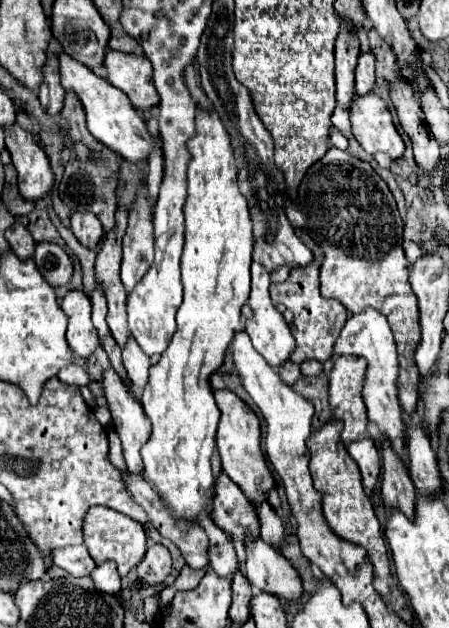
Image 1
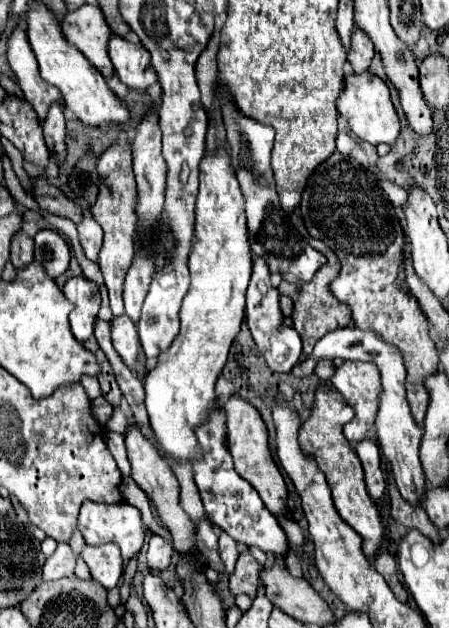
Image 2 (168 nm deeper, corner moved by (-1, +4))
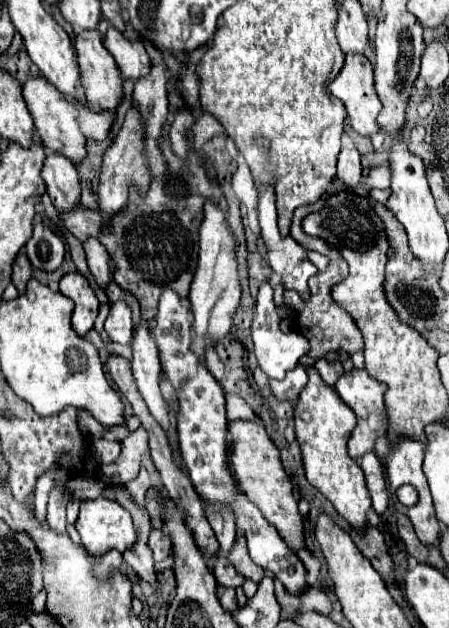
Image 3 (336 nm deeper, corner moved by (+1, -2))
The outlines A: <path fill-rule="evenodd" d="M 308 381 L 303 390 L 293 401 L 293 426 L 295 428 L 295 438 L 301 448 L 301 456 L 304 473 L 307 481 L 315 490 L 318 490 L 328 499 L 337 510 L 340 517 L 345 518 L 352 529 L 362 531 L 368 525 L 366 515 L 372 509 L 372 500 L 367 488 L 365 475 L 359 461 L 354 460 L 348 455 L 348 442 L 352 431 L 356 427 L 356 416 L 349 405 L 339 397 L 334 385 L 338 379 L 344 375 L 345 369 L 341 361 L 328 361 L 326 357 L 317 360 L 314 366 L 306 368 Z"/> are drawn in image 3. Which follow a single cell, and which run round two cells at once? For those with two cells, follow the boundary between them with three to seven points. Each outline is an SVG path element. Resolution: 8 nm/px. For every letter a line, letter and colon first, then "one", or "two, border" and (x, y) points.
A: two, border (314, 365), (318, 375), (333, 387)

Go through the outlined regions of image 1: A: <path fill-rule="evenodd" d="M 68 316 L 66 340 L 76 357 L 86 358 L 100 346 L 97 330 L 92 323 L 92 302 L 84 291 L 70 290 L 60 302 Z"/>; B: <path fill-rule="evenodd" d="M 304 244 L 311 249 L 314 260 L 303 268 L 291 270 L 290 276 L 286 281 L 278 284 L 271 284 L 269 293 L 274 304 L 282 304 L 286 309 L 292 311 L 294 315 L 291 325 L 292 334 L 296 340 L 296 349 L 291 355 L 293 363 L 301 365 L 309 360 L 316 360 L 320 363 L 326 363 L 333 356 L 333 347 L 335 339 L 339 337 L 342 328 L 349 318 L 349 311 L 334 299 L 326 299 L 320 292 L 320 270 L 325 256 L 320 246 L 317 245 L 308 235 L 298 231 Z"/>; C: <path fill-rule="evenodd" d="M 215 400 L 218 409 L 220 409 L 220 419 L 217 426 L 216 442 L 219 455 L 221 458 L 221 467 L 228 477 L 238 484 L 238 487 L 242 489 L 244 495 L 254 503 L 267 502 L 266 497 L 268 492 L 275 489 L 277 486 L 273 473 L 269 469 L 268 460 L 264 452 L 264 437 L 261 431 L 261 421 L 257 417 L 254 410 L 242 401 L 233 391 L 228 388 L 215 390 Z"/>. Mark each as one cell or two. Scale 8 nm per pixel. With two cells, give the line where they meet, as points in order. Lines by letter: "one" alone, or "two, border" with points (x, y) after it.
A: one
B: one
C: one

